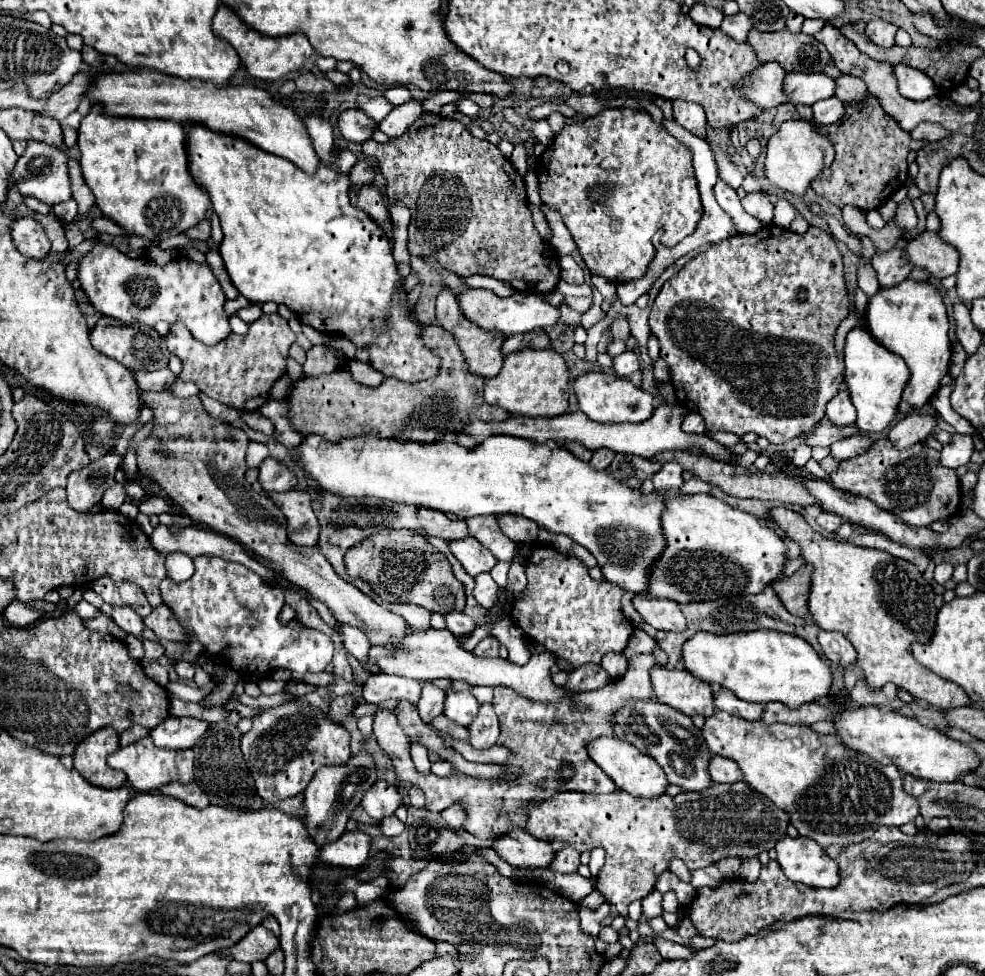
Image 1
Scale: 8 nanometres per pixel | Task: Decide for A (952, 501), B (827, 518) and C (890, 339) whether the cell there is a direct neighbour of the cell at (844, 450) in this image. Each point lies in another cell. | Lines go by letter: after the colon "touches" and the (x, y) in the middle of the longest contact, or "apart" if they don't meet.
A: touches (860, 454)
B: apart
C: apart

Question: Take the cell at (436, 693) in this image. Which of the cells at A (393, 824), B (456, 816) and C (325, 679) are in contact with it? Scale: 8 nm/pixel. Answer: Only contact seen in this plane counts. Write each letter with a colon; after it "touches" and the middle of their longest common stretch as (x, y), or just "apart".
A: apart
B: apart
C: apart

